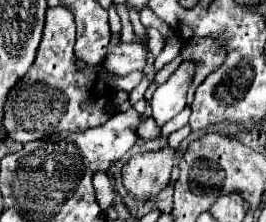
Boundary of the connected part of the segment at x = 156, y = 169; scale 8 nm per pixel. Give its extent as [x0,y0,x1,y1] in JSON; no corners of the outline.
[122,147,174,201]

